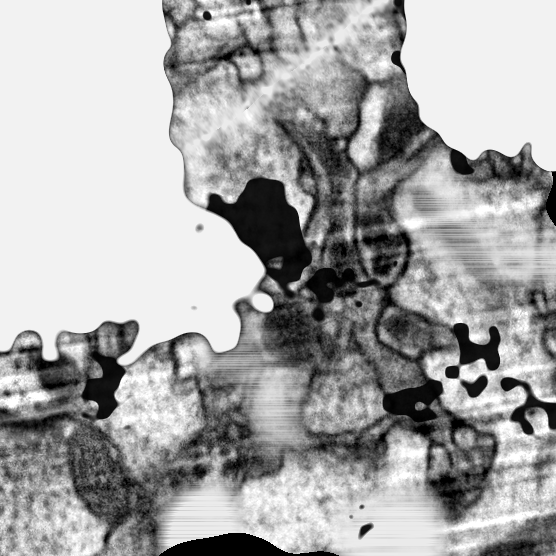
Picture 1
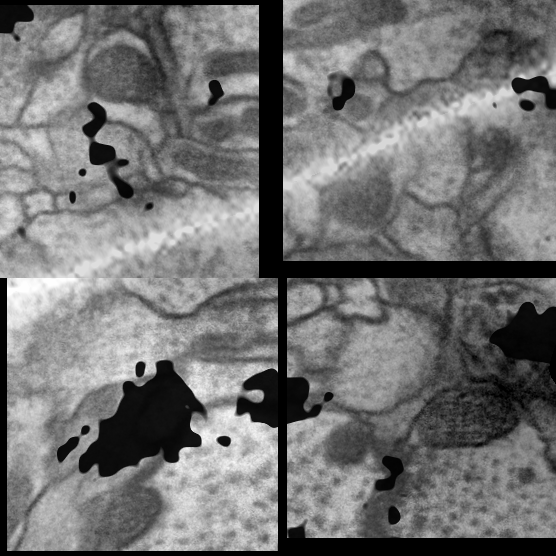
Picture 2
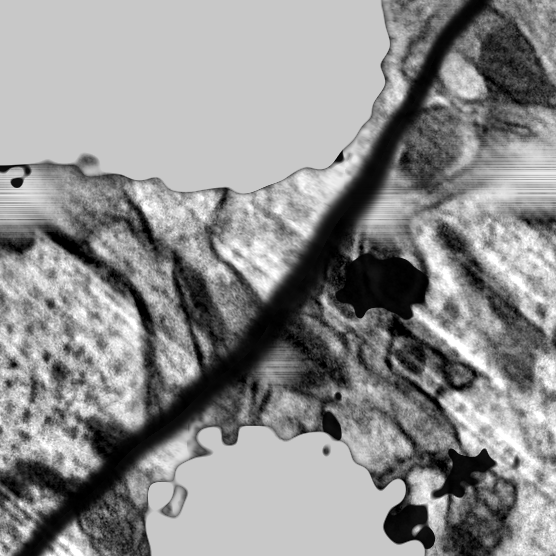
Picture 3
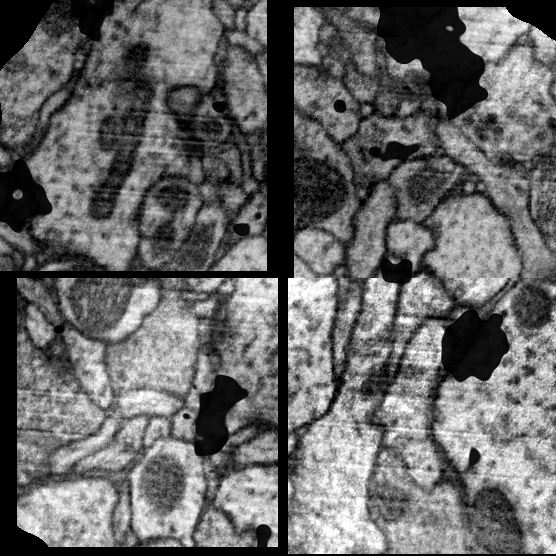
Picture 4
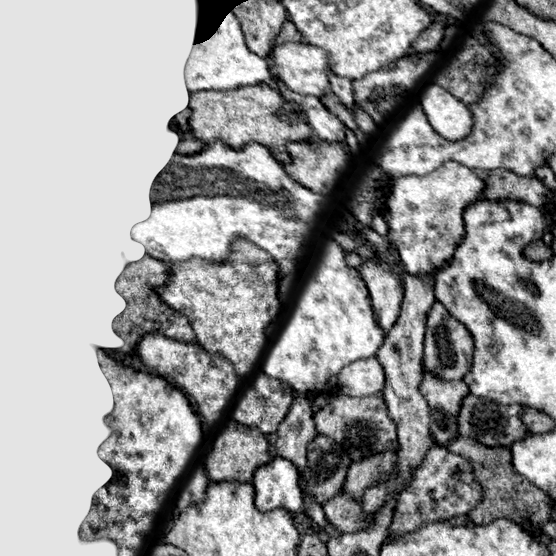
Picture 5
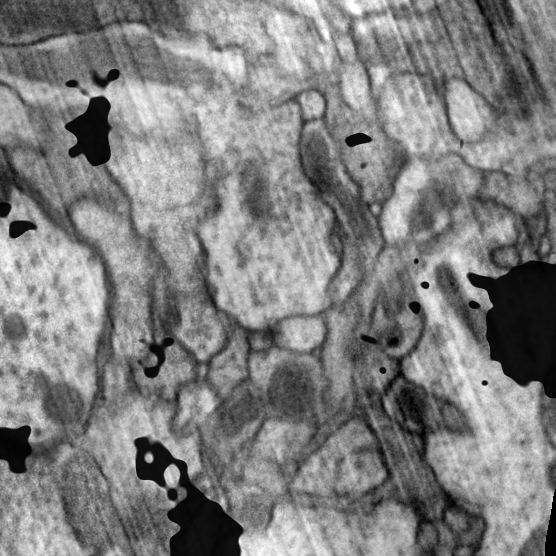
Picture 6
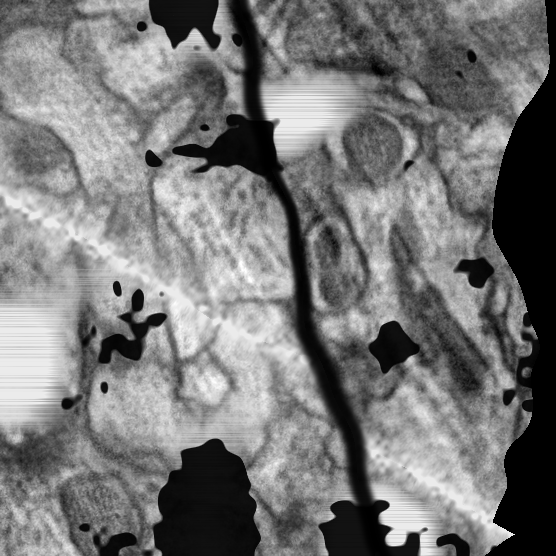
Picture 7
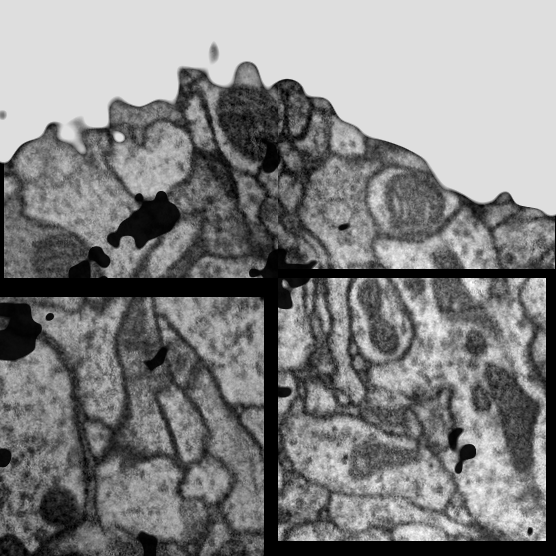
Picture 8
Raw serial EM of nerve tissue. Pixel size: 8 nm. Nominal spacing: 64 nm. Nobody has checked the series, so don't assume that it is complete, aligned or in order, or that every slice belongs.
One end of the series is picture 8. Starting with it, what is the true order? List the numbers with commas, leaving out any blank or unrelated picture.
8, 7, 4, 2, 3, 1, 6, 5

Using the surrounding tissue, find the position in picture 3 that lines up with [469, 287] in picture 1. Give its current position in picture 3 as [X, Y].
[494, 330]

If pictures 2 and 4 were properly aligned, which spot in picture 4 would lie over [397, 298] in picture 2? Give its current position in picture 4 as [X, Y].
[427, 206]

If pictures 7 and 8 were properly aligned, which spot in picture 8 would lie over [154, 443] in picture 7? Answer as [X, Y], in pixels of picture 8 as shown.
[164, 546]

